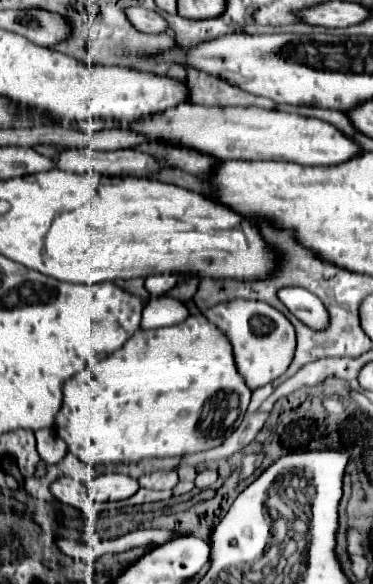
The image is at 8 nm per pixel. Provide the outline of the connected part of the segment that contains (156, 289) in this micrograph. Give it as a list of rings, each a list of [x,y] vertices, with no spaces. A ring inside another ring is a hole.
[[[162,274],[162,276],[146,278],[144,286],[150,292],[150,296],[162,296],[170,290],[170,286],[174,286],[174,282],[178,282],[178,278],[174,278],[174,274]]]

